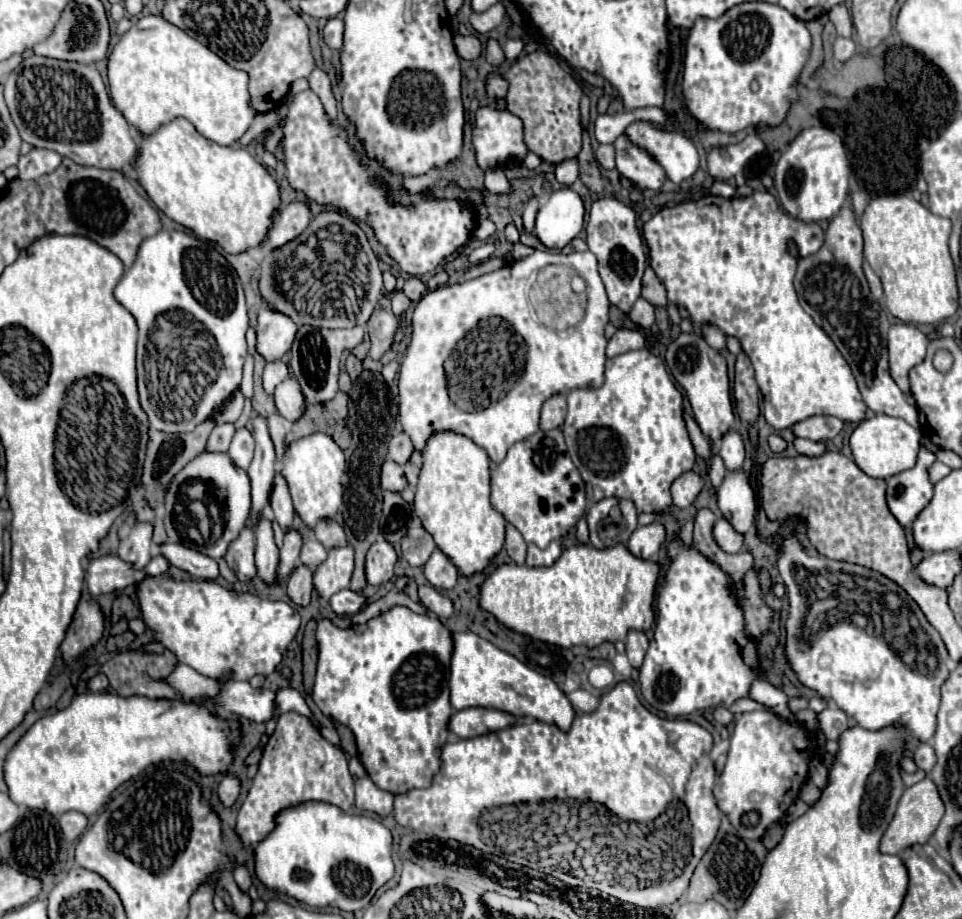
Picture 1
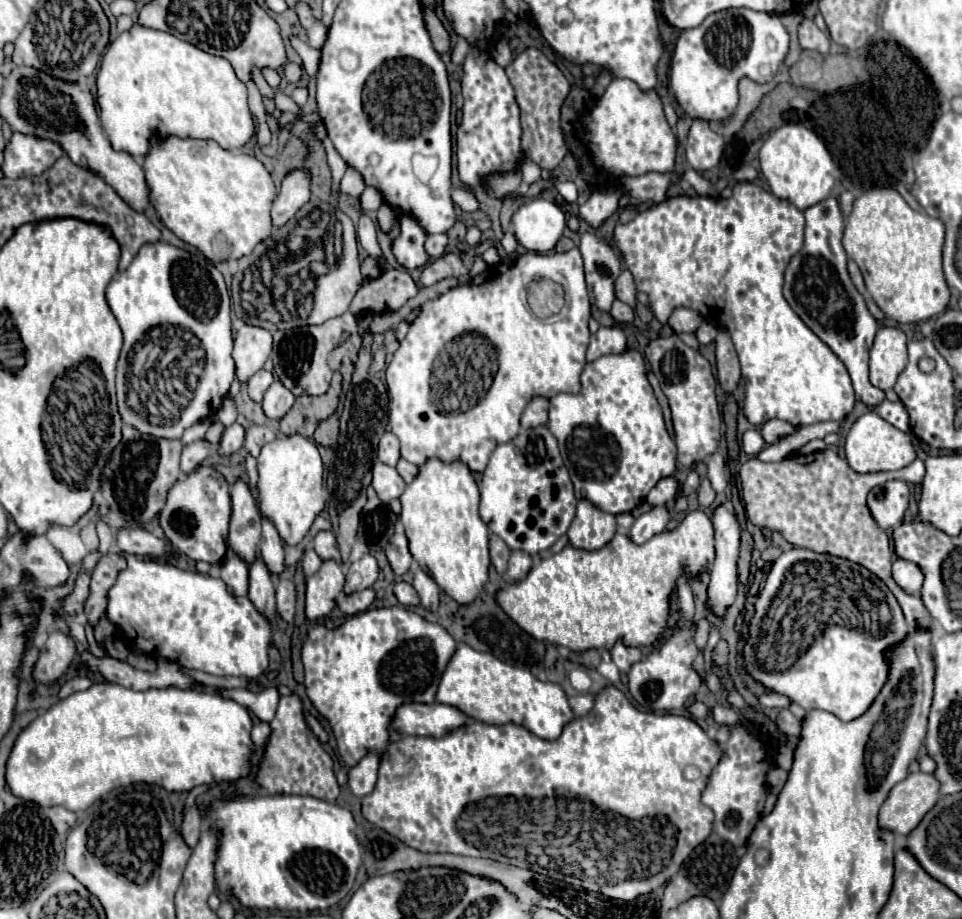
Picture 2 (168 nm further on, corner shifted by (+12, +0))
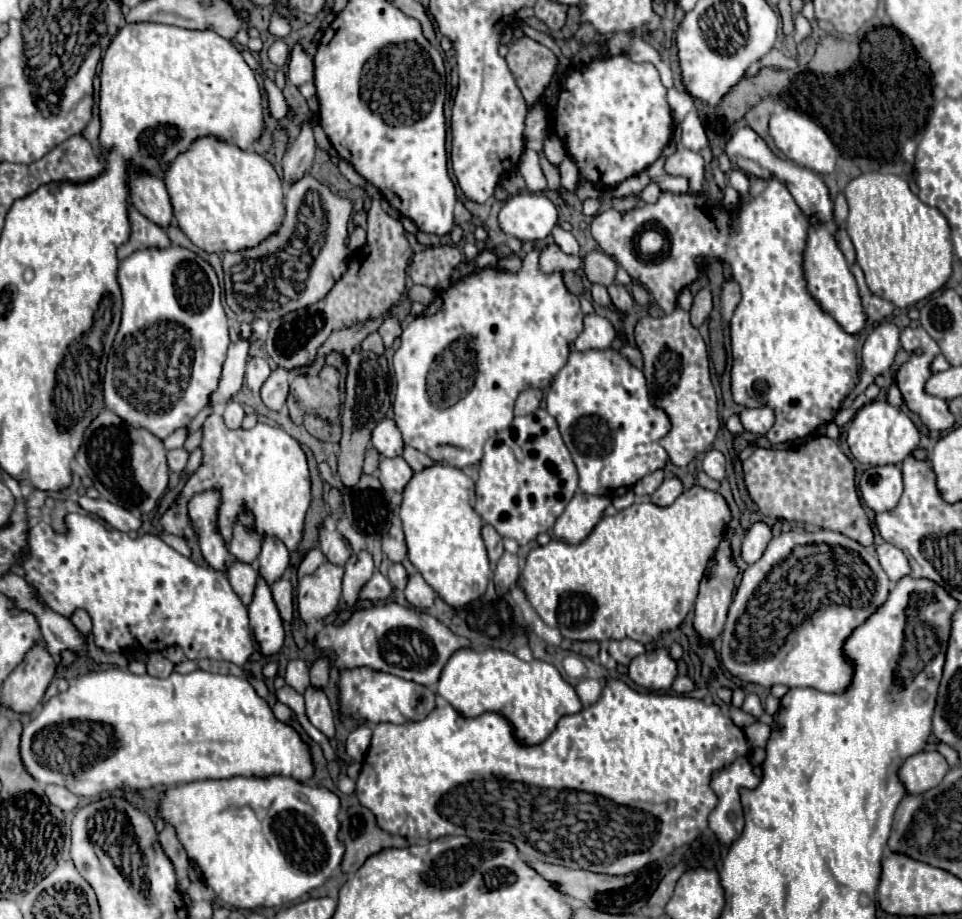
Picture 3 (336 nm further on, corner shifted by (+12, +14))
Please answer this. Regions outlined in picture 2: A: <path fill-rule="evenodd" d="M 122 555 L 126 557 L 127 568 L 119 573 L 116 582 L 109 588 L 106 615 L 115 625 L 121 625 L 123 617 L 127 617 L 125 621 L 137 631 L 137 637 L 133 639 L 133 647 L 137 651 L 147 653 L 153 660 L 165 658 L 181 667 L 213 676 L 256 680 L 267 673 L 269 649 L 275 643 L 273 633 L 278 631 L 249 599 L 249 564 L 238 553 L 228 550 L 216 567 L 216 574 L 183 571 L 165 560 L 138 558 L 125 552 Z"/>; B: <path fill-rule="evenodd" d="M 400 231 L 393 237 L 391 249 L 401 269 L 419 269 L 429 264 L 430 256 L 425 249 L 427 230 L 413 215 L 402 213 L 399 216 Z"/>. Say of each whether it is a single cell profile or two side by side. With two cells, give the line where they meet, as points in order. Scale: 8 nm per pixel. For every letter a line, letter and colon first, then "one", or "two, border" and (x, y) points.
A: two, border (216, 574), (233, 594), (247, 596)
B: one

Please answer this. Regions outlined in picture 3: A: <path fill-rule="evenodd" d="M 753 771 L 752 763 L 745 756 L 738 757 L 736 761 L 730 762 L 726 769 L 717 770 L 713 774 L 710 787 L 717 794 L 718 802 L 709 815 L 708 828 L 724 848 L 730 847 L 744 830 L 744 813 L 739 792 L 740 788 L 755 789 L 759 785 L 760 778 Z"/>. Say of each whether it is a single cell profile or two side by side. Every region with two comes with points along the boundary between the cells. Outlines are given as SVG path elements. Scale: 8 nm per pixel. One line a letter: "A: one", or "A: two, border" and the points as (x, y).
A: one

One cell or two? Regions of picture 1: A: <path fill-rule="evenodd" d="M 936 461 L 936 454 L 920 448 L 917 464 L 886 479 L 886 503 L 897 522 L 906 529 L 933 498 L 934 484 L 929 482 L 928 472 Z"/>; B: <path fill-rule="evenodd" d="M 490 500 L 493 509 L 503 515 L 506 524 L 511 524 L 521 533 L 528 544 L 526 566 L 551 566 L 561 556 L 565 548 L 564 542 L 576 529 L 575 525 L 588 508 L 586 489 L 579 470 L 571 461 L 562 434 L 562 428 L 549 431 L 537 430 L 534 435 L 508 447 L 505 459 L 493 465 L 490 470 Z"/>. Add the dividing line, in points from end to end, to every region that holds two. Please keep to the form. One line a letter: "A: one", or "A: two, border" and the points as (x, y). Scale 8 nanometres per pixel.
A: one
B: two, border (563, 542), (560, 539), (556, 539), (544, 548), (533, 543), (528, 544)

